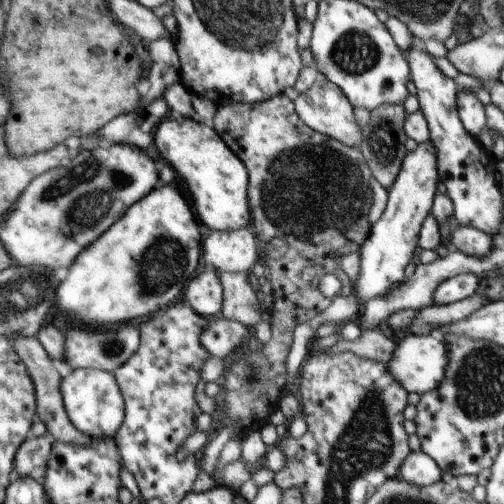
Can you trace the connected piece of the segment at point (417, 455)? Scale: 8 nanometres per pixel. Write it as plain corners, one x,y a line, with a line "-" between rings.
411,451
398,472
398,476
405,482
420,487
441,481
442,474
436,462
423,451

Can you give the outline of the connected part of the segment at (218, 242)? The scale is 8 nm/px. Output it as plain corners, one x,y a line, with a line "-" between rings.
246,227
236,231
210,232
203,241
203,256
207,268
230,273
246,273
256,265
256,238

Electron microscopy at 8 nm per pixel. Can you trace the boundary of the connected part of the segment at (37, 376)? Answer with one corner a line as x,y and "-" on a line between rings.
13,335
10,337
10,341
15,348
15,352
19,354
19,358
27,366
27,372
31,376
31,380
36,386
36,393
38,393
39,404
39,418
47,427
47,432
50,433
55,442
62,441
65,444
78,444
78,445
90,445
91,439
86,437
82,432
79,432
69,422
66,415
63,401
60,393
61,376
58,370
54,368
53,360
46,353
46,350
42,347
42,344
36,337
22,337
21,335

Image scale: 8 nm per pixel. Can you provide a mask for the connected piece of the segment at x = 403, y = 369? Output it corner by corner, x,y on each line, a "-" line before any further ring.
436,334
414,335
397,344
392,361
388,364
392,377
408,392
419,396
437,388
444,379
449,360
449,349
443,337

